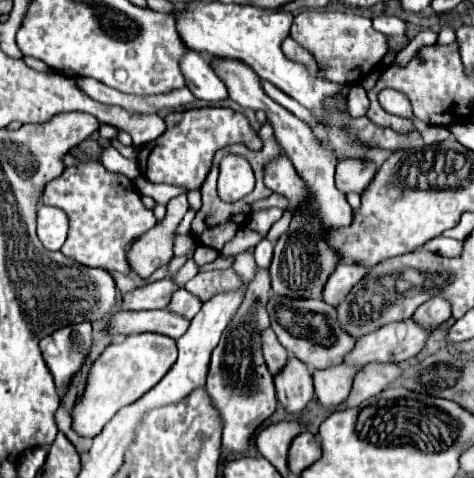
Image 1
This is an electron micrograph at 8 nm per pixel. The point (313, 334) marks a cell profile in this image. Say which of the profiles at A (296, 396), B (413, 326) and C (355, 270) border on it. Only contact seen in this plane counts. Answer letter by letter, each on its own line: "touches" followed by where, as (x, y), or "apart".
A: touches (301, 362)
B: touches (351, 351)
C: touches (328, 303)

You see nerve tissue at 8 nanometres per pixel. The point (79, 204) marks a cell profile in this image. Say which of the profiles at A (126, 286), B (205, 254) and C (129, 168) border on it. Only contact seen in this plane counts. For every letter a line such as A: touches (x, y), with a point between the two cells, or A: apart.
A: touches (121, 273)
B: apart
C: touches (114, 172)

